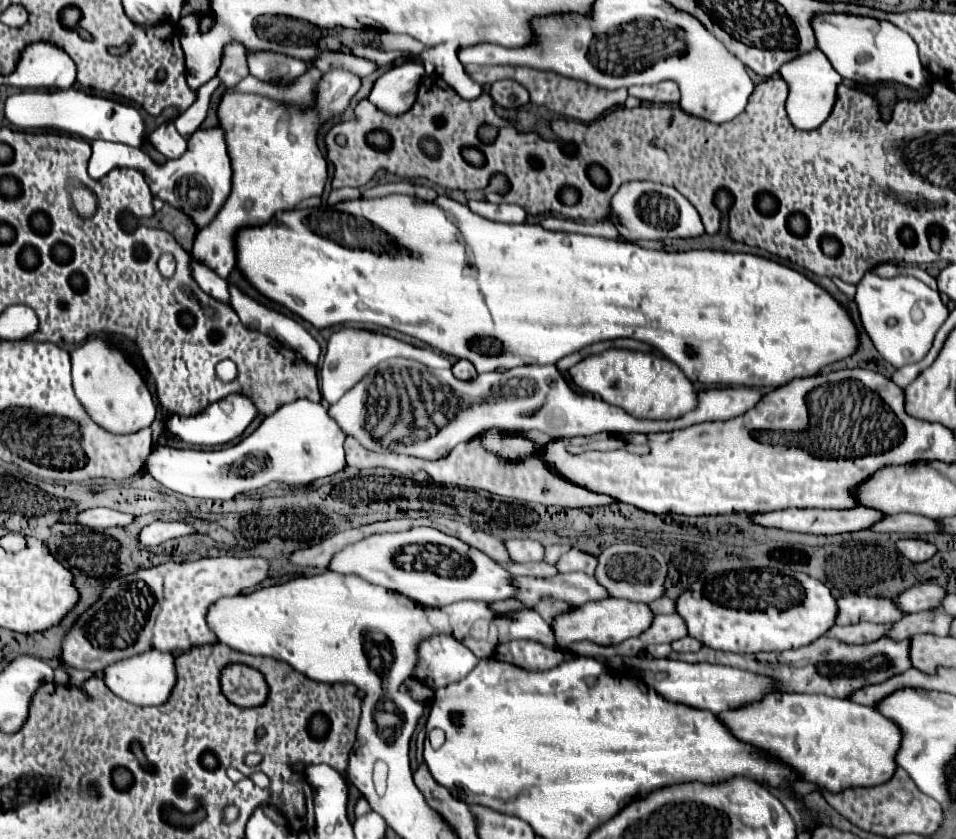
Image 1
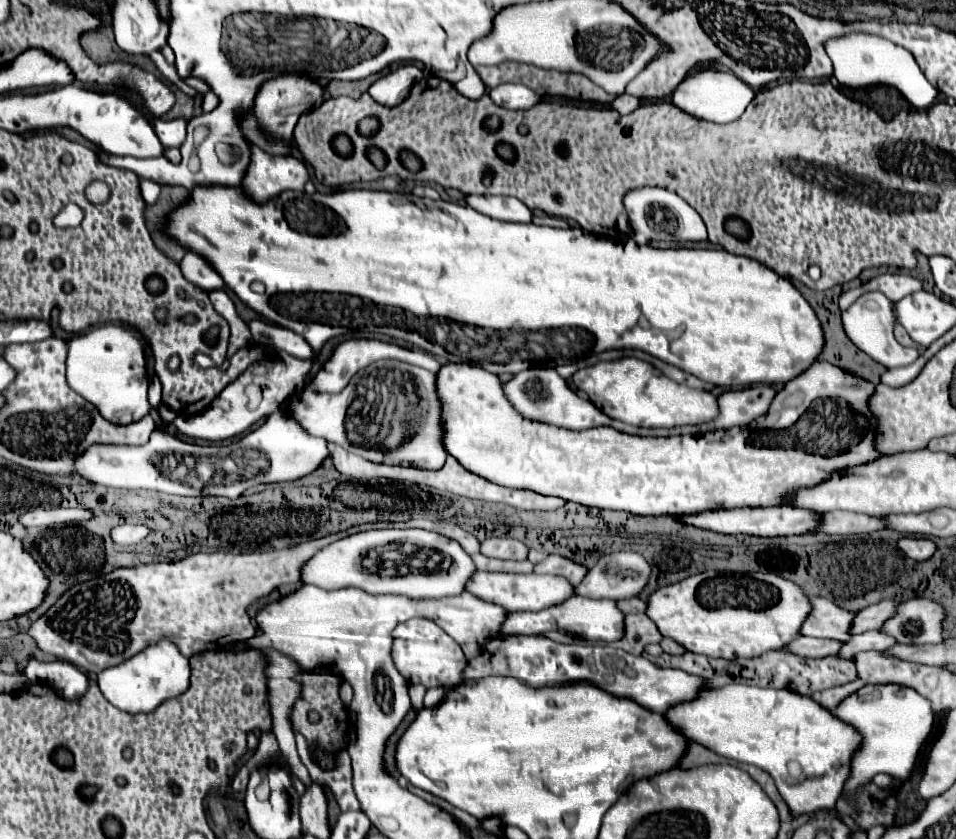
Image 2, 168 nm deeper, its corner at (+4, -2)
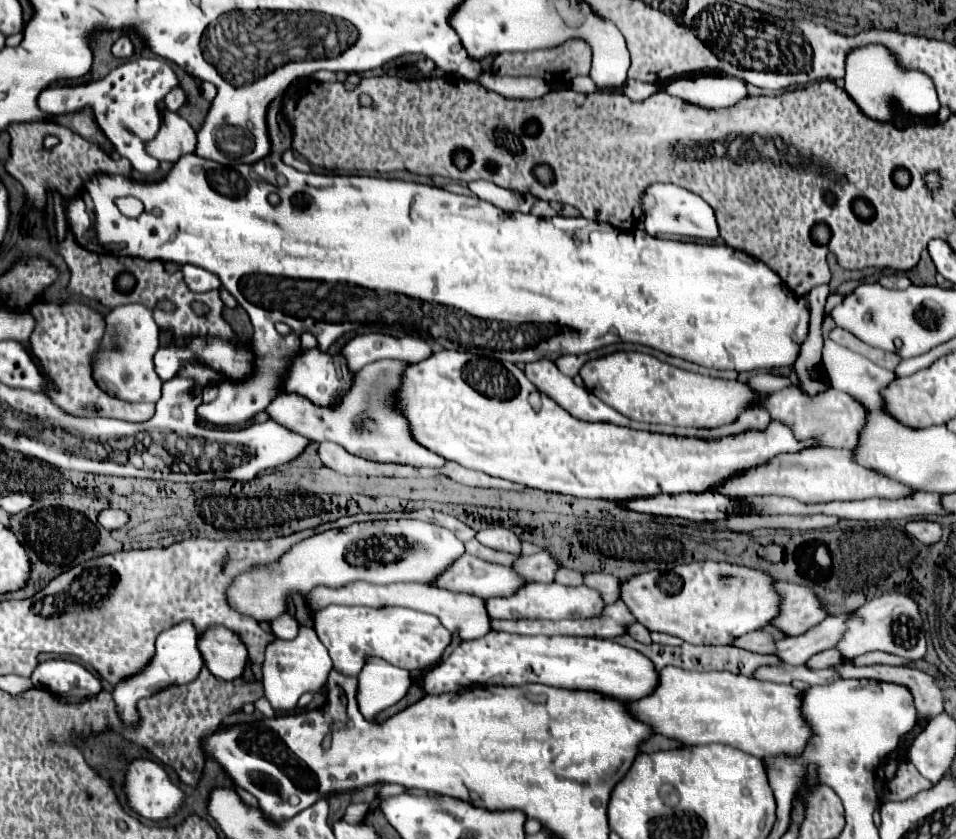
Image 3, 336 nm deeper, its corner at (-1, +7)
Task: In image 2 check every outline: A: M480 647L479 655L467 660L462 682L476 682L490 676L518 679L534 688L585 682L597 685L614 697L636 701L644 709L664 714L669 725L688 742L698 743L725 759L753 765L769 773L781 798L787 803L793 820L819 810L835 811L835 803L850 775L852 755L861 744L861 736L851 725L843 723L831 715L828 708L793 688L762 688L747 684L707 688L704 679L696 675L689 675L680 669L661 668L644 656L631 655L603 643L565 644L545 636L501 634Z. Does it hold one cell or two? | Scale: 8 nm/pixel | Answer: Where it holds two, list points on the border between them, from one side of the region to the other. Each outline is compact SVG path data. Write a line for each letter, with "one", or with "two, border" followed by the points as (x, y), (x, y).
A: two, border (707, 688), (690, 701), (683, 701), (672, 705), (663, 713)

